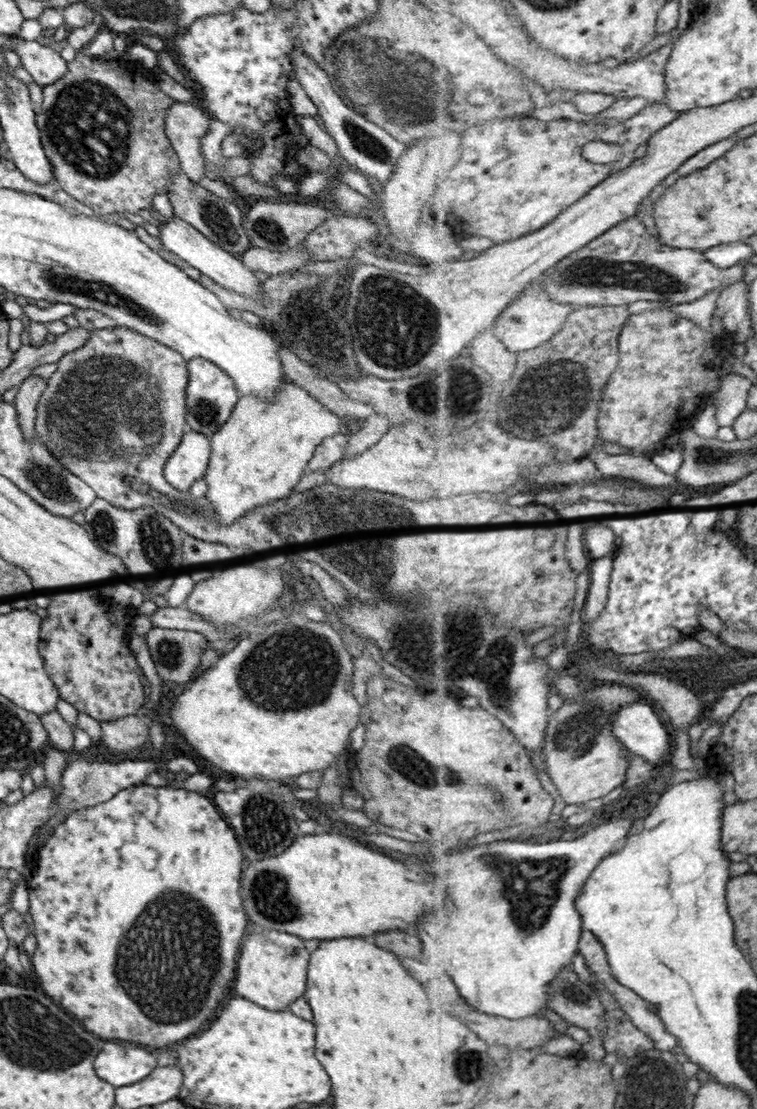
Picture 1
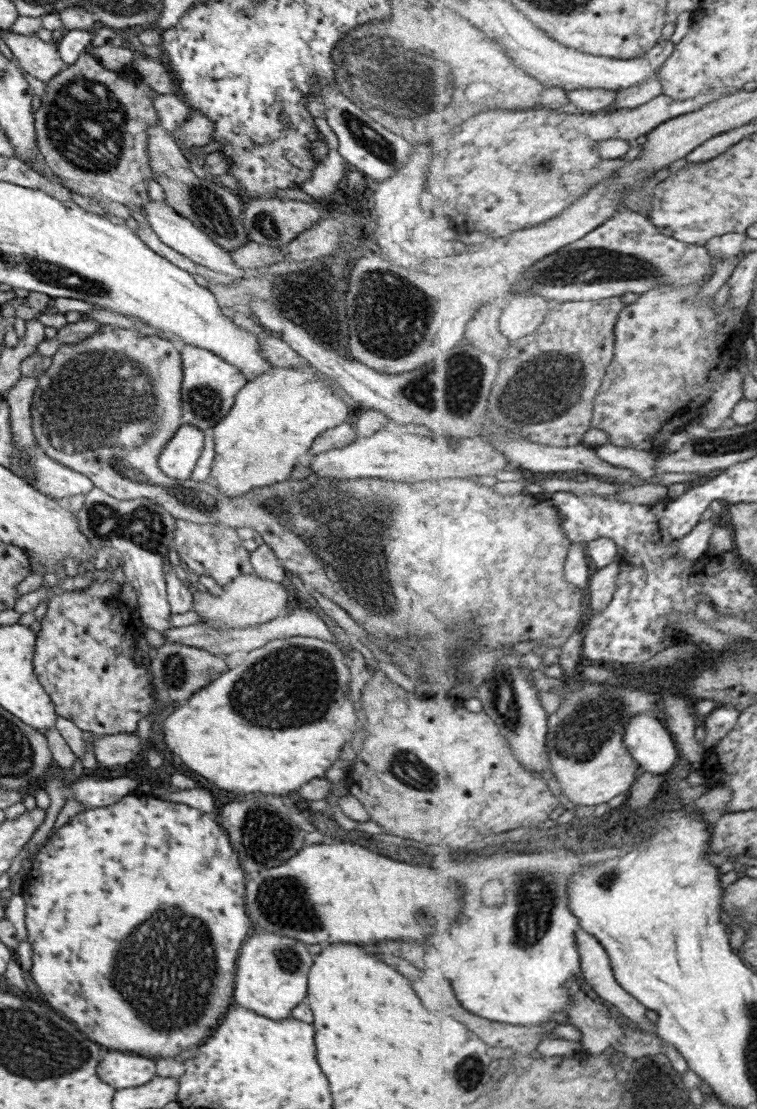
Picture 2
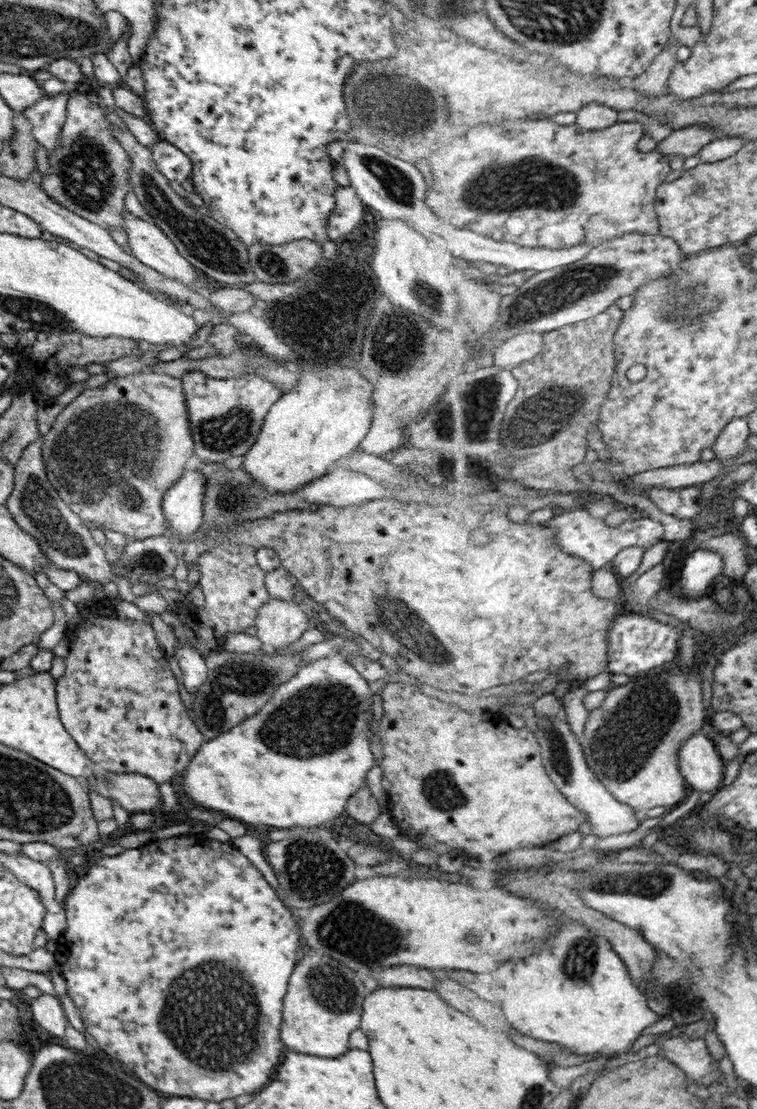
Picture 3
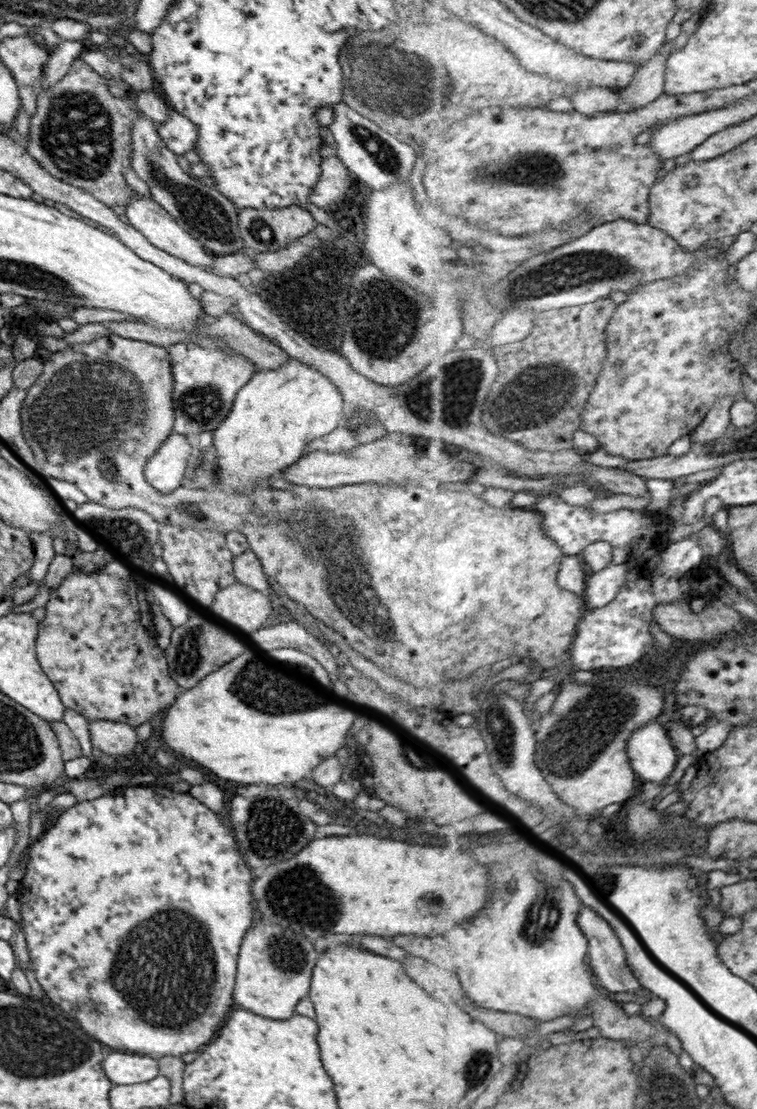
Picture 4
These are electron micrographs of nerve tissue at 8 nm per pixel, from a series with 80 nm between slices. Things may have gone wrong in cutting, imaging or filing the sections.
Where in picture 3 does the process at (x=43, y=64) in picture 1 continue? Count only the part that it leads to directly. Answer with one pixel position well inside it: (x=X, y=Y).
(x=20, y=92)

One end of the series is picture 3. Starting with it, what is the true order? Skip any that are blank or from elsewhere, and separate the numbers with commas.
3, 4, 2, 1

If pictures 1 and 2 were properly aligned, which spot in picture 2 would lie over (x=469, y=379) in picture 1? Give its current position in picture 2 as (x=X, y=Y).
(x=467, y=367)

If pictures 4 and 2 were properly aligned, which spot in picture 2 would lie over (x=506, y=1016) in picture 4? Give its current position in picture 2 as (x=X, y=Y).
(x=498, y=1027)

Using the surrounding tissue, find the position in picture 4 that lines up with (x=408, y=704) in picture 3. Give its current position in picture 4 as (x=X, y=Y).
(x=360, y=694)

